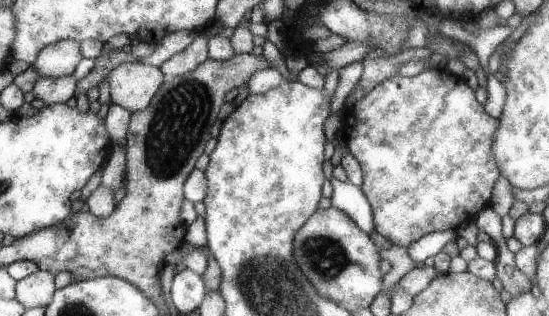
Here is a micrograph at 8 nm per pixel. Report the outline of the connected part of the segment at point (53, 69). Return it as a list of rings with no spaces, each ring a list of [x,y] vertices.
[[[64,39],[42,48],[33,64],[40,77],[63,77],[72,75],[83,58],[80,42]]]

